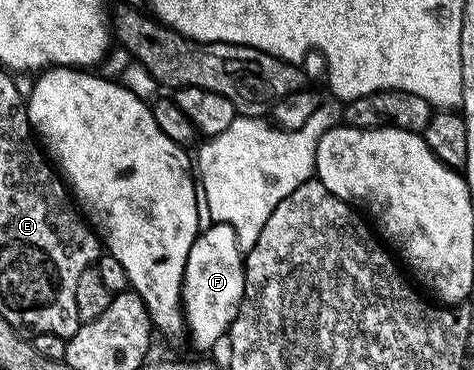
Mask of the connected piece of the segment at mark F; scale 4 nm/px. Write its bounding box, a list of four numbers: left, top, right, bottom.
[182,223,246,350]

